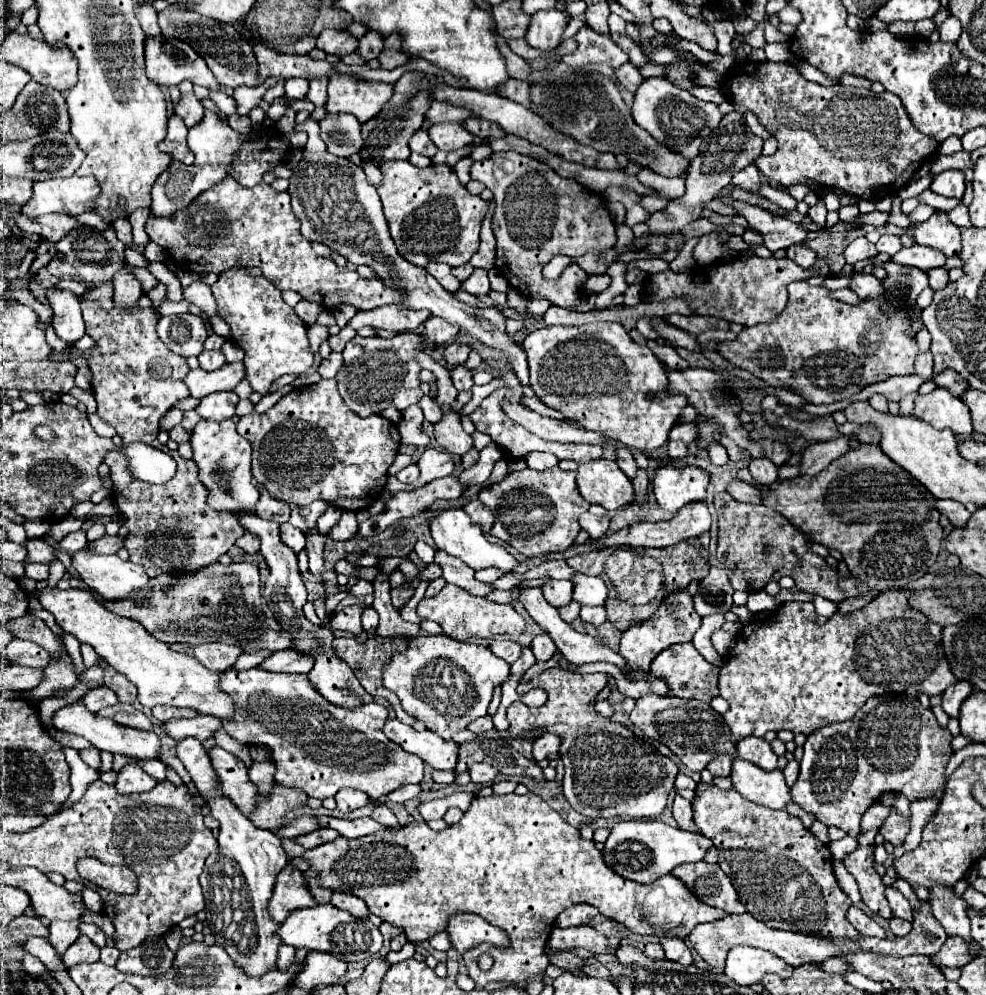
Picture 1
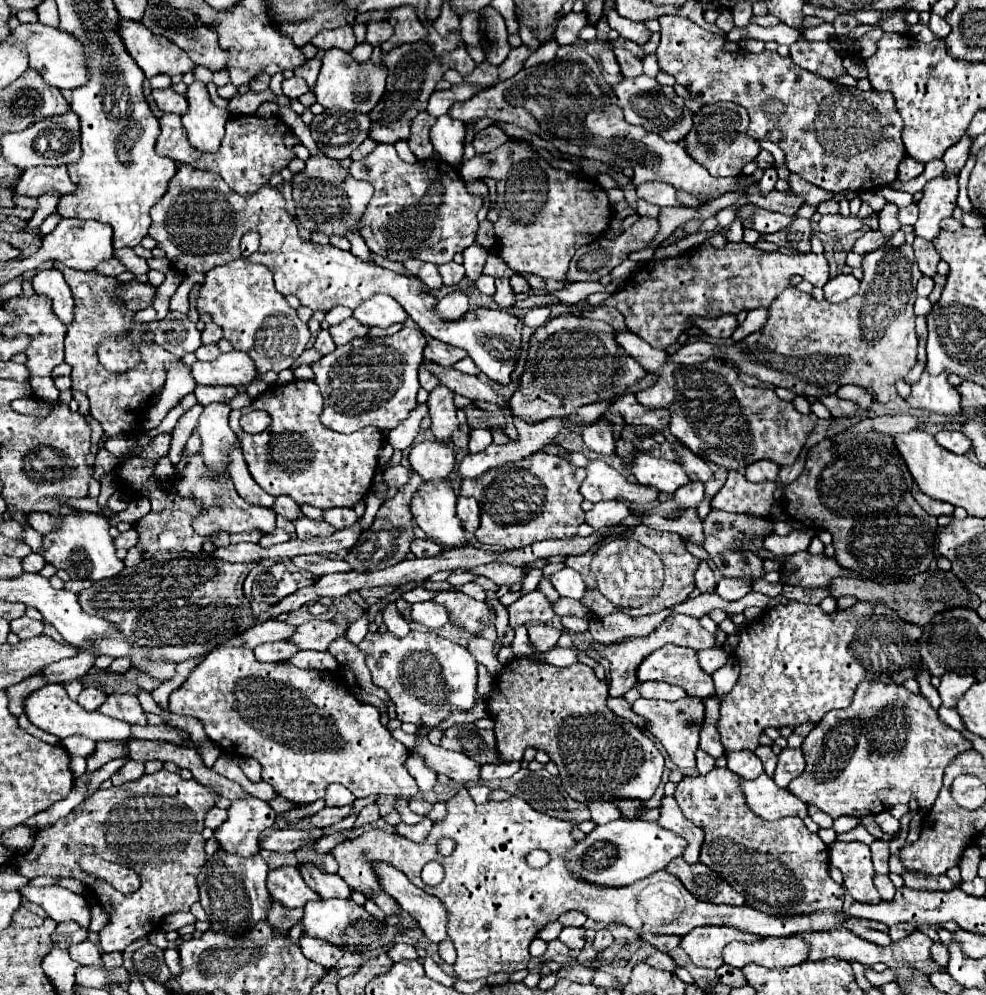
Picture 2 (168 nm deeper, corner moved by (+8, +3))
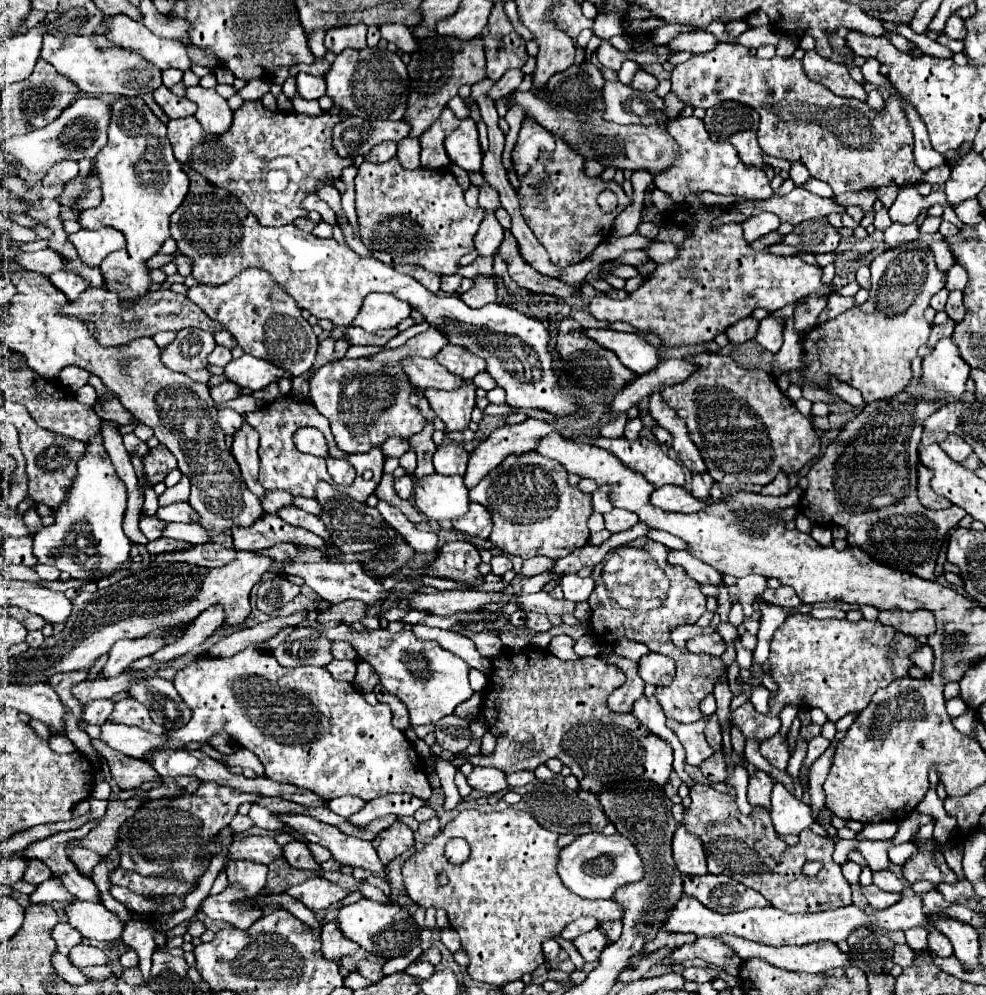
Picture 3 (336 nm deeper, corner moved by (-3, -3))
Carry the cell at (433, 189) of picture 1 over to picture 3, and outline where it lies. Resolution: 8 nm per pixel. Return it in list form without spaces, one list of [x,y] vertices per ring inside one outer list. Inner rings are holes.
[[[397,158],[383,164],[363,162],[359,166],[359,174],[355,178],[355,202],[357,202],[359,236],[377,260],[391,266],[417,264],[439,276],[455,274],[459,268],[457,264],[459,258],[475,250],[473,236],[485,216],[481,208],[469,208],[465,204],[463,190],[449,170],[429,170],[429,168],[405,170],[401,168],[401,164],[397,164]]]

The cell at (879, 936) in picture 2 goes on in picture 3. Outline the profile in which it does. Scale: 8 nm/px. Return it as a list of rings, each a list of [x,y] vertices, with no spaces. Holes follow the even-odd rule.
[[[895,946],[895,950],[893,950],[893,960],[895,960],[895,964],[899,964],[899,966],[911,966],[913,964],[913,960],[917,958],[917,954],[909,948],[909,946]]]

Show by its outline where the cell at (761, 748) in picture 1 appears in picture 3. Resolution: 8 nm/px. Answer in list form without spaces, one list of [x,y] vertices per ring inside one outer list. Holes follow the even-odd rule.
[[[757,770],[753,778],[749,778],[749,790],[747,798],[751,806],[759,806],[769,810],[771,808],[771,790],[773,790],[773,778],[767,772]]]

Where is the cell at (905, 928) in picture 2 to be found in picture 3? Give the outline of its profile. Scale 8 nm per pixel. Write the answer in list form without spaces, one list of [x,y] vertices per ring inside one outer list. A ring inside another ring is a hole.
[[[909,928],[907,932],[905,932],[905,936],[907,936],[907,946],[911,948],[911,950],[915,950],[915,952],[921,952],[921,950],[925,950],[927,948],[927,930],[925,928]]]

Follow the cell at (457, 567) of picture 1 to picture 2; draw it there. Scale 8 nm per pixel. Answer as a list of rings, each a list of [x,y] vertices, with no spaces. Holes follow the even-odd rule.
[[[418,538],[412,540],[410,550],[414,552],[416,558],[424,558],[424,556],[428,558],[428,556],[438,556],[438,554],[442,554],[440,544],[436,544],[436,542],[432,542],[432,540],[418,540]]]

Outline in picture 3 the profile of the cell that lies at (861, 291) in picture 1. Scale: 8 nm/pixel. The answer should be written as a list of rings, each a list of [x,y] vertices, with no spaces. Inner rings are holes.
[[[835,292],[829,294],[829,298],[827,298],[827,306],[825,306],[823,312],[819,314],[817,324],[823,324],[823,322],[827,322],[827,320],[833,320],[833,316],[837,316],[837,314],[849,310],[853,304],[855,304],[855,302],[853,302],[851,296],[845,298],[845,296],[839,296],[839,294],[835,294]]]

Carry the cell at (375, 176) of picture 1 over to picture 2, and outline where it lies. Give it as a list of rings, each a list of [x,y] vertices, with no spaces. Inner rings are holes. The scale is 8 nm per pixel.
[[[368,138],[368,140],[364,140],[364,142],[362,142],[354,152],[352,152],[350,158],[352,158],[352,160],[362,160],[362,158],[368,156],[374,148],[376,148],[376,142],[370,142],[370,138]]]

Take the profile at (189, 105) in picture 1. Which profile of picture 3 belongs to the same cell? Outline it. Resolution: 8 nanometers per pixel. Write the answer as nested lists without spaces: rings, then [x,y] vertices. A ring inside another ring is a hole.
[[[161,86],[153,92],[153,98],[155,102],[161,106],[161,110],[169,116],[169,118],[185,118],[185,116],[191,116],[195,114],[197,106],[193,102],[189,102],[187,98],[179,98],[175,96],[169,88]]]

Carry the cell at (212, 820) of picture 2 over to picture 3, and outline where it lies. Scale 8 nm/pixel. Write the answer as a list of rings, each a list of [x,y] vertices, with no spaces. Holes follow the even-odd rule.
[[[237,814],[237,816],[231,820],[231,828],[235,830],[235,834],[247,832],[249,828],[253,828],[253,820],[251,820],[249,816],[241,816],[241,814]]]

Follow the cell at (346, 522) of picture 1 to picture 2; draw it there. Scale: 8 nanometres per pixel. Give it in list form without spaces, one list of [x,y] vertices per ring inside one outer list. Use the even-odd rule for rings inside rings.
[[[300,516],[296,522],[294,522],[296,535],[300,540],[306,540],[314,538],[314,536],[332,536],[334,534],[334,526],[328,524],[328,522],[316,522],[316,520],[310,520],[306,516]]]

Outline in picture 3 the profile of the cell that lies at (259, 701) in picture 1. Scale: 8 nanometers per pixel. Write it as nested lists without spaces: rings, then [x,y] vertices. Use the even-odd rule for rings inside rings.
[[[249,646],[229,658],[197,658],[175,674],[173,684],[187,706],[193,708],[193,718],[189,720],[189,724],[167,732],[167,742],[145,752],[143,760],[149,760],[159,750],[185,748],[185,744],[193,740],[207,742],[213,732],[225,730],[235,742],[259,756],[267,778],[309,788],[325,800],[353,794],[369,802],[391,792],[409,792],[423,800],[429,800],[431,796],[431,786],[427,774],[419,766],[417,752],[413,744],[407,742],[405,734],[391,724],[389,706],[371,706],[363,698],[363,694],[357,692],[349,682],[339,682],[331,678],[327,668],[299,666],[289,670],[279,666],[271,652],[257,652],[255,646]]]

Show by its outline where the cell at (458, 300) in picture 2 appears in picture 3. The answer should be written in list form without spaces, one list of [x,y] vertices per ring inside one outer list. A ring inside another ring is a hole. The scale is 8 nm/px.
[[[475,276],[475,284],[461,294],[461,300],[469,308],[483,308],[489,302],[497,300],[497,280],[493,276]]]

